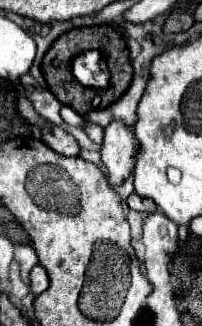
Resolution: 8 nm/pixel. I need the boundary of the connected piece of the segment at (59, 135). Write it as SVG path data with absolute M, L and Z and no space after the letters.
M50 123L50 127L46 127L46 135L44 135L44 143L54 149L56 153L60 155L66 155L66 157L76 157L80 155L80 145L78 141L66 133L64 129L60 129L58 125Z

